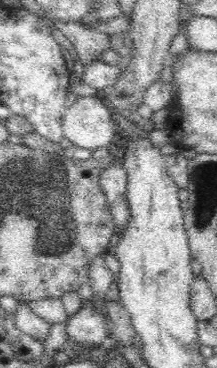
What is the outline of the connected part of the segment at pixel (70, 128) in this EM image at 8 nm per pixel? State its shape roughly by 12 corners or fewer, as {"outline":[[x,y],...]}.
{"outline":[[79,97],[61,118],[63,136],[85,150],[119,131],[105,101]]}

